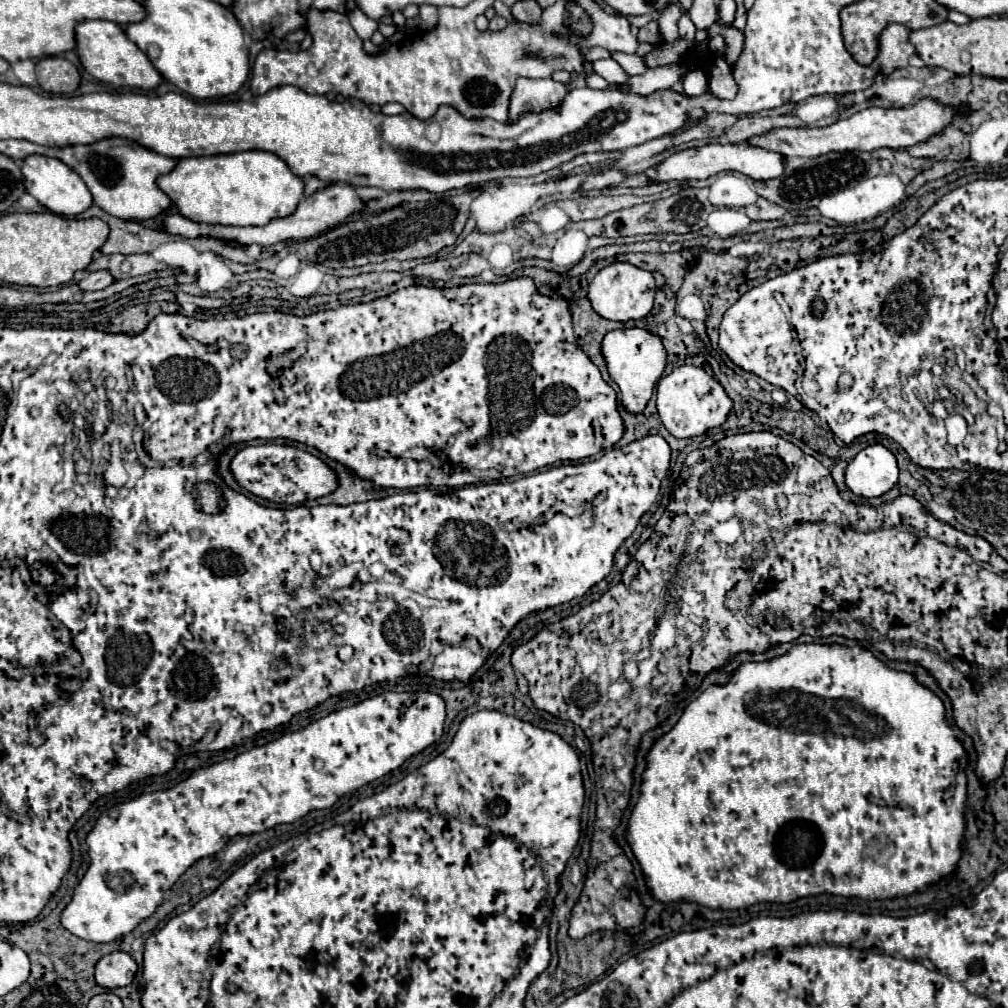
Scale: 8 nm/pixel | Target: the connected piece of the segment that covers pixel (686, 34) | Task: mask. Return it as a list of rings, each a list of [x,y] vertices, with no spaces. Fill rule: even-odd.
[[[683,15],[681,19],[679,19],[679,37],[681,39],[693,39],[693,35],[695,35],[695,25],[693,25],[693,21],[687,17],[687,15]]]

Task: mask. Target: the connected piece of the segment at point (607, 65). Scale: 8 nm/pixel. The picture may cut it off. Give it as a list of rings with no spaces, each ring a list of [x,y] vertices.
[[[605,59],[605,61],[595,61],[593,63],[593,69],[597,75],[605,77],[609,83],[625,83],[627,81],[627,73],[619,67],[617,61],[611,61],[611,59]]]

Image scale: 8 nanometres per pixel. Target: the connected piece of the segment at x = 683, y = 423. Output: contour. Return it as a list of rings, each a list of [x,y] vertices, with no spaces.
[[[683,365],[673,369],[667,377],[657,383],[657,411],[673,437],[695,437],[725,423],[733,401],[727,397],[723,387],[695,365]]]

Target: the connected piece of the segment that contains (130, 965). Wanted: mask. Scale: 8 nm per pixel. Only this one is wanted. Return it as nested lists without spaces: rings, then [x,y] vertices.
[[[123,951],[109,953],[95,965],[95,981],[105,989],[129,985],[135,973],[137,973],[137,963],[129,953]]]

